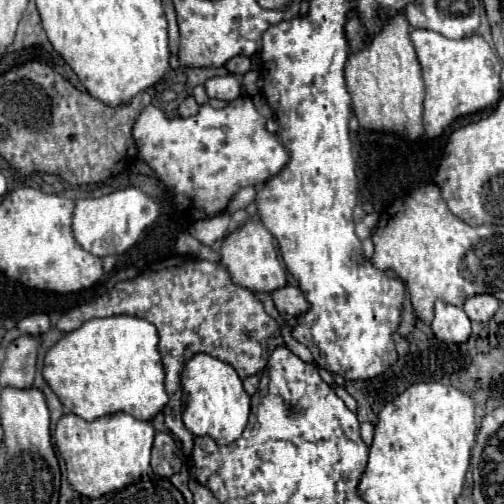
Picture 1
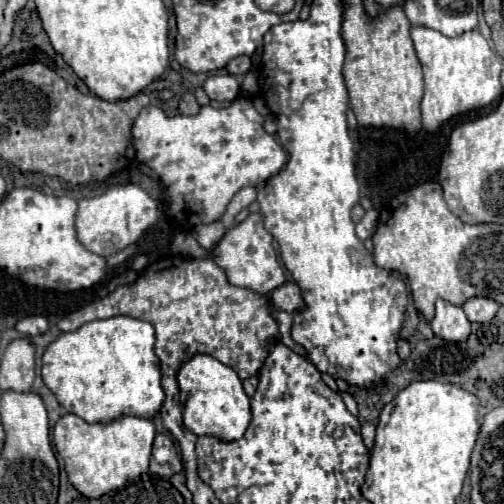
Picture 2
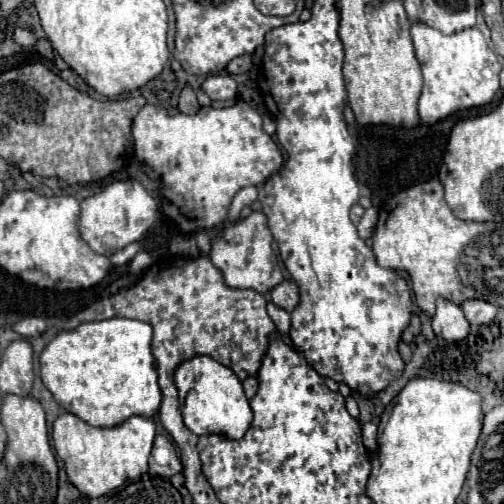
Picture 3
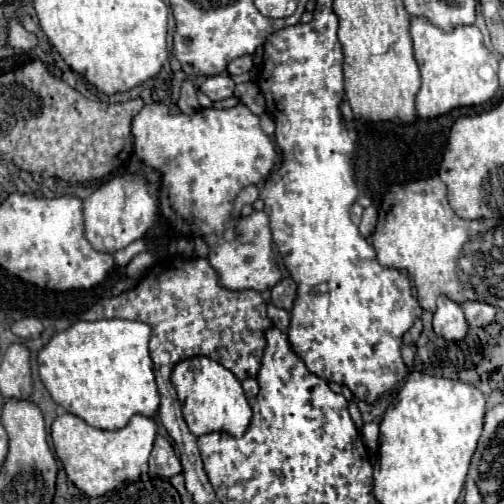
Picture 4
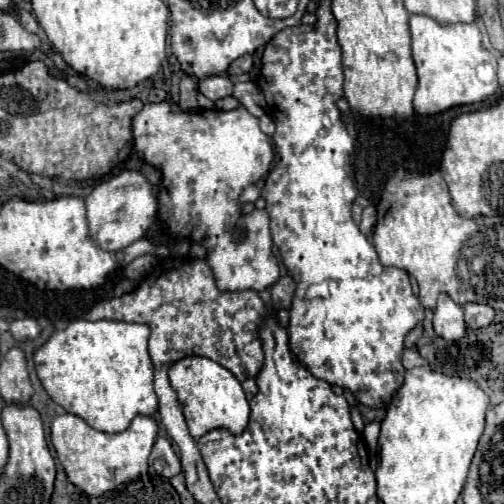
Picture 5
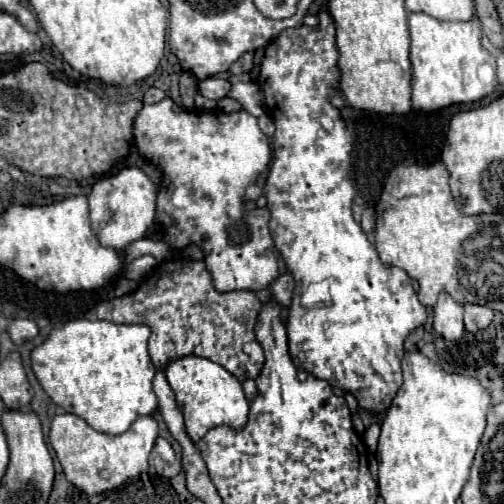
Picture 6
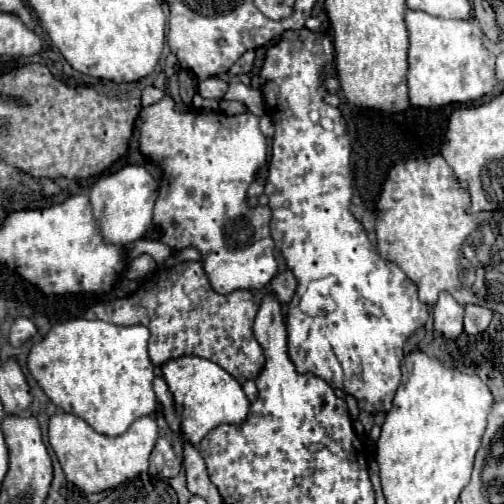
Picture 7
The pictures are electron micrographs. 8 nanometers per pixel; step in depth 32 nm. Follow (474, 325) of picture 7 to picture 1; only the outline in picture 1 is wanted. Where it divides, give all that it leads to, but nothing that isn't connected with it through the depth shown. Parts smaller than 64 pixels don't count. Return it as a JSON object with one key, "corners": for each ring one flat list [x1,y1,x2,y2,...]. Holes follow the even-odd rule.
{"corners":[[476,294,466,300,464,312,468,314,470,320,488,322,496,314,498,306,500,306,500,302,492,294]]}

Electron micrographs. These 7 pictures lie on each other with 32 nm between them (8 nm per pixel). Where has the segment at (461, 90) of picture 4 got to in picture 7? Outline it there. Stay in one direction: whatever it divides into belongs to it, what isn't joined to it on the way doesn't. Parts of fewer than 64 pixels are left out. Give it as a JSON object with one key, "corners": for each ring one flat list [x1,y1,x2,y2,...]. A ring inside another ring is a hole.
{"corners":[[408,10,406,26,410,34,408,88,412,106,440,108,446,104,466,104,492,92,496,86,496,56,484,48,482,30,476,18,444,20,426,12]]}

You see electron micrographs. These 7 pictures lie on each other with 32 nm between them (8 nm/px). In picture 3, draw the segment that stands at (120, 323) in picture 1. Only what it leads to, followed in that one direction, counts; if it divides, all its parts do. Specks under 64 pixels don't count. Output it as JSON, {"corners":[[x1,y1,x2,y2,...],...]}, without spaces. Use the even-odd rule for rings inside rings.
{"corners":[[132,318,84,322,76,330,60,332,40,356,40,376,56,402,92,426,116,426,130,416,152,418,162,402,156,360,152,356,152,326]]}

